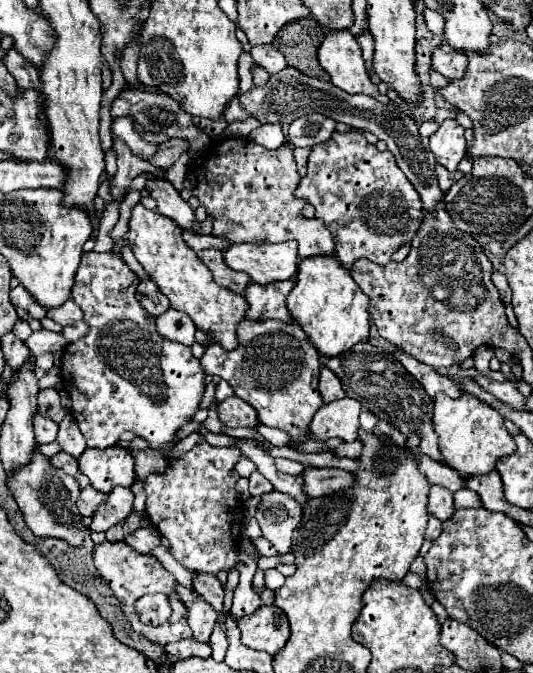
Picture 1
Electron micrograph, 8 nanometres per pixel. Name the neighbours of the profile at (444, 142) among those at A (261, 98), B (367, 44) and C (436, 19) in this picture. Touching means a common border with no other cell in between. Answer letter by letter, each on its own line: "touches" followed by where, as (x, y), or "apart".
A: touches (430, 151)
B: apart
C: apart

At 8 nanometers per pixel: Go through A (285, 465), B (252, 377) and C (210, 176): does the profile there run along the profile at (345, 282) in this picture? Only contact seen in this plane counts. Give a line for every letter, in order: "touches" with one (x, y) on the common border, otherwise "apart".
A: apart
B: touches (306, 338)
C: touches (318, 256)

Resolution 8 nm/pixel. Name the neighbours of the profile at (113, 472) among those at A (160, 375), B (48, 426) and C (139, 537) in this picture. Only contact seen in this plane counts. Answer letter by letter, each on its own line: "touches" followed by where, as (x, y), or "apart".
A: touches (103, 447)
B: apart
C: apart

